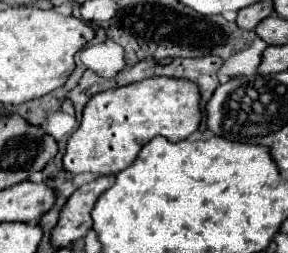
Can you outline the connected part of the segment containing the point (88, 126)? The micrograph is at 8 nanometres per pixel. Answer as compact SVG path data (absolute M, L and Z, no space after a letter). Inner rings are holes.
M155 76L131 86L99 92L87 102L81 126L67 142L63 166L73 174L121 172L137 160L141 146L155 136L165 136L171 142L179 142L197 132L203 118L199 102L199 86L187 78Z

